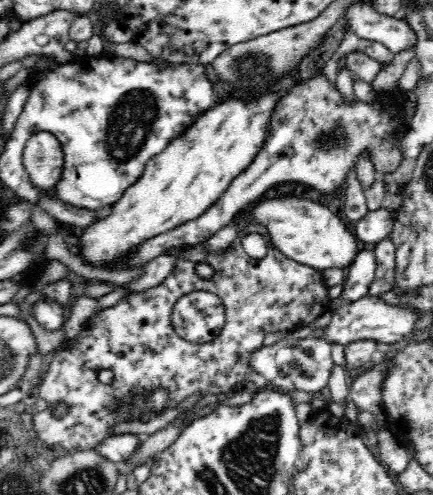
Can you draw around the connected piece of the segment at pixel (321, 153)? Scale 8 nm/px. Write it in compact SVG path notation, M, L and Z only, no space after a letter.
M322 74L296 84L276 105L264 148L206 212L168 232L140 242L128 250L128 256L118 266L110 269L137 269L157 256L170 253L176 247L203 243L232 222L236 215L263 200L262 195L268 190L280 184L302 184L328 195L346 180L352 169L357 168L360 158L371 160L374 170L382 176L396 172L404 159L400 142L411 121L407 112L409 108L405 106L405 93L403 85L399 85L394 90L378 94L371 102L366 102L357 98L346 100L338 91L336 82L333 84Z

